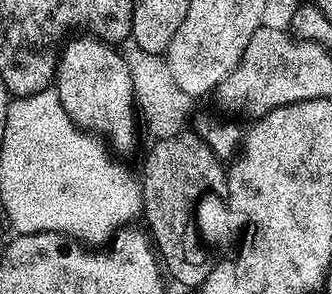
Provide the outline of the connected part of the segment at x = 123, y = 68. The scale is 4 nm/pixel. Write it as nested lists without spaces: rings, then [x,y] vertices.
[[[91,37],[73,38],[60,54],[54,90],[62,101],[62,109],[66,109],[81,131],[99,137],[113,152],[135,149],[136,121],[138,125],[135,89],[130,69],[115,46]]]

